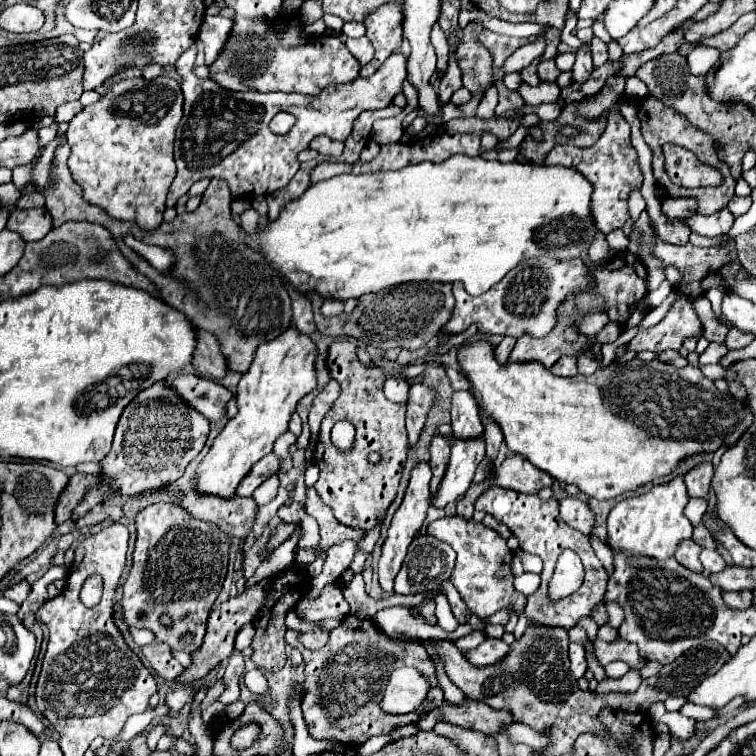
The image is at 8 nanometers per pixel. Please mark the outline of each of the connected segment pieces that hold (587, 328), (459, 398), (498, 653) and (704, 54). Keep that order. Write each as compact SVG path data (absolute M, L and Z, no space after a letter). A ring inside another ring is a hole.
M589 312L589 314L581 320L581 324L577 326L577 332L585 334L585 336L595 336L595 334L599 334L607 324L609 324L609 318L607 318L605 312Z
M455 392L451 402L451 428L453 436L461 440L471 440L483 436L481 416L477 412L477 402L471 392Z
M487 640L485 644L477 646L475 650L465 652L465 656L473 666L483 668L483 666L491 666L491 664L501 662L509 652L511 652L511 646L507 646L503 640Z
M697 46L691 50L691 54L687 56L689 62L689 70L695 76L705 76L705 72L709 72L709 68L713 68L713 64L719 60L719 52L717 48L709 48L709 46Z

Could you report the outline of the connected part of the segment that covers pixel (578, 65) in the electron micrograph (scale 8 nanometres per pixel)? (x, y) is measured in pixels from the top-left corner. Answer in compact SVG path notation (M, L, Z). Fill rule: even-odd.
M585 46L585 48L581 48L581 50L577 52L577 60L575 60L571 72L573 72L573 80L579 82L579 84L583 84L583 82L591 76L591 72L593 72L593 62L591 62L589 46Z

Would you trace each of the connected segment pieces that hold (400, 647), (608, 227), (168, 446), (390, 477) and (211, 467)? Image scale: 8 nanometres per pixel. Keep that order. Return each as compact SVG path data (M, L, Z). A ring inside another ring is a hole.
M347 616L341 626L337 626L337 628L331 630L331 636L329 636L329 642L327 642L325 648L321 648L321 650L305 650L299 644L299 652L305 658L303 714L307 716L309 734L315 740L335 740L335 742L341 742L345 746L359 748L371 736L391 734L399 726L417 724L423 714L427 714L427 712L431 712L431 710L435 710L435 708L439 708L443 704L443 690L441 690L439 680L437 680L435 662L425 652L425 648L421 648L421 644L389 644L389 640L385 640L385 636L377 628L373 628L373 626L369 630L361 628L363 620L359 620L359 618L357 618L359 624L353 624L353 628L349 628L349 624L345 624L347 620L351 620L351 618ZM399 666L413 666L413 668L421 670L423 676L427 676L431 680L429 700L425 700L425 704L421 708L417 708L417 712L411 712L409 716L385 716L385 712L381 712L381 708L377 708L377 700L381 700L381 688L385 688L385 680L387 680L389 672L393 672Z
M609 112L607 114L607 128L601 134L601 138L589 146L589 148L577 148L571 144L557 144L547 156L545 156L545 166L567 166L575 168L579 174L583 174L591 186L593 186L593 196L591 196L591 216L593 224L601 234L609 234L611 230L623 228L623 224L629 220L627 212L627 198L633 188L639 188L643 182L643 174L639 170L637 162L637 152L631 146L631 134L629 134L629 124L619 112Z
M157 382L139 392L123 410L111 452L99 462L99 484L73 508L71 520L85 516L95 504L103 504L109 494L141 494L163 488L183 476L189 462L197 458L209 436L209 420L191 408L167 384Z
M339 340L339 342L333 342L327 350L327 368L331 372L331 380L339 382L341 386L341 394L339 398L335 400L335 404L331 406L331 410L327 412L327 416L323 418L321 422L321 432L319 432L319 440L315 444L315 452L313 452L313 462L317 462L321 474L319 474L319 480L315 484L315 490L317 494L321 496L321 500L333 510L335 518L345 524L345 526L351 526L351 528L365 528L365 530L371 530L379 520L381 516L385 514L385 510L389 508L389 504L393 502L395 494L397 494L397 486L399 486L399 480L401 480L401 472L403 472L403 462L407 458L407 432L405 432L405 404L395 404L391 400L387 400L387 396L383 394L383 382L387 380L385 374L377 368L369 368L365 364L361 364L357 360L357 354L355 354L357 346L349 340ZM339 420L347 420L355 426L357 430L357 436L355 436L355 446L353 450L349 452L339 452L329 434L331 434L331 428L335 422ZM369 452L379 452L383 456L383 462L381 464L369 464L367 462L367 454Z
M289 328L273 342L261 344L257 348L249 372L241 376L237 386L239 414L231 418L221 434L213 440L213 446L201 460L197 474L193 474L191 486L195 492L221 498L235 496L237 486L249 474L253 464L273 452L273 444L287 430L297 402L315 388L315 356L317 350L313 340L299 334L295 328Z

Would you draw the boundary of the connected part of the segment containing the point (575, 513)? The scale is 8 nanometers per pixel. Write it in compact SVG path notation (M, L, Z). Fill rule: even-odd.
M563 498L559 504L561 510L561 518L575 530L583 532L585 536L589 536L593 532L595 526L595 514L589 508L587 502L579 500L579 498Z

